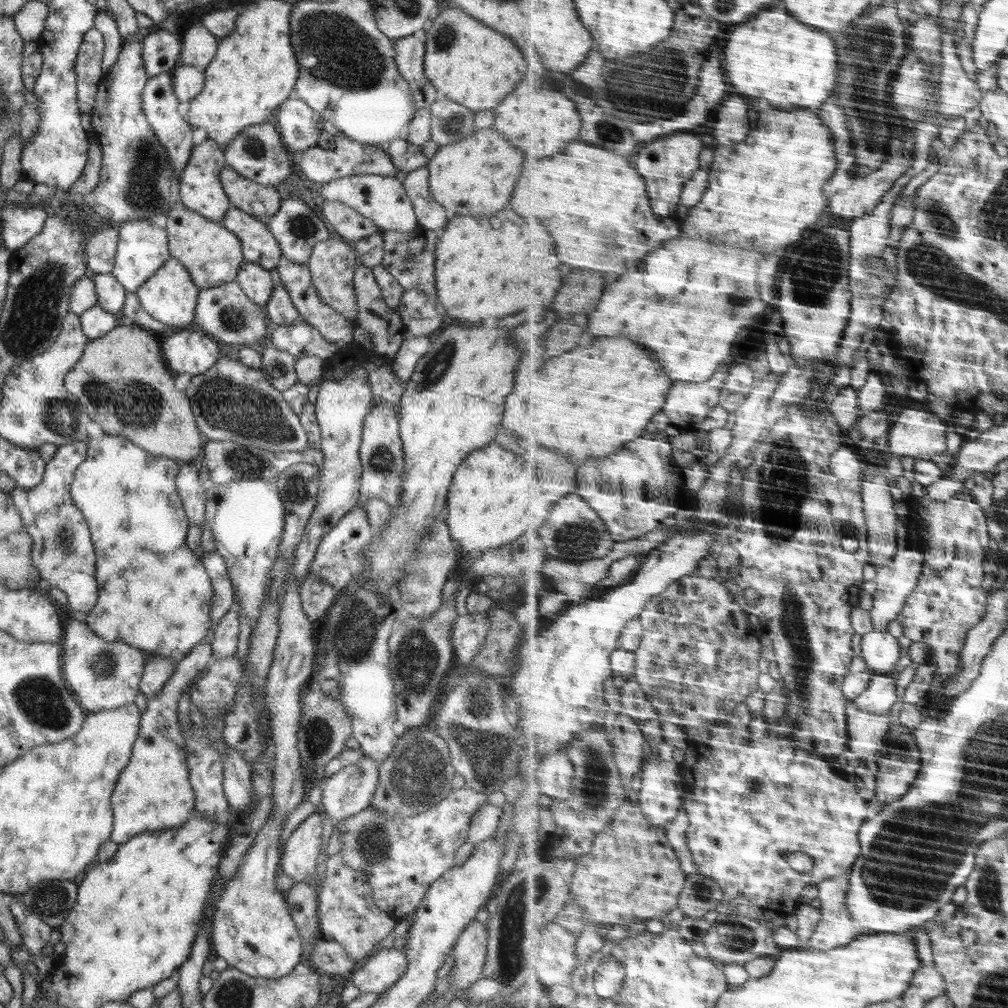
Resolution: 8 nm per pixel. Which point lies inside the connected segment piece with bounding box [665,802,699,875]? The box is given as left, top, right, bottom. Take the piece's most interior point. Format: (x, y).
(677, 829)

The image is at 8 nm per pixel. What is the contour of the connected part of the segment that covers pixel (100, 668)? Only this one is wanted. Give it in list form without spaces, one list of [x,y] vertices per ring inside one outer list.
[[[72,619],[64,630],[63,680],[78,696],[78,705],[87,713],[115,710],[133,704],[148,657],[136,646],[122,641],[106,642],[86,623]]]

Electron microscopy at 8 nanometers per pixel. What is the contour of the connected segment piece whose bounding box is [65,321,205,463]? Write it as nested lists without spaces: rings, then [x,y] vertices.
[[[120,321],[104,336],[89,339],[82,356],[65,376],[65,387],[76,397],[83,411],[102,426],[106,434],[124,436],[134,445],[156,456],[188,463],[202,454],[205,440],[194,420],[185,391],[174,385],[175,373],[162,360],[160,346],[160,336],[139,325]]]

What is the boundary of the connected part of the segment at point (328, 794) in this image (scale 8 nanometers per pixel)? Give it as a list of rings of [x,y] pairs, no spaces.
[[[363,756],[358,762],[342,767],[332,777],[326,777],[320,784],[322,787],[321,804],[319,812],[322,811],[336,821],[350,818],[365,808],[371,806],[373,796],[378,790],[379,784],[379,763],[373,758]]]

